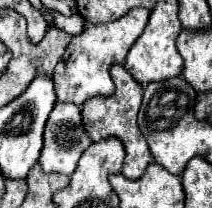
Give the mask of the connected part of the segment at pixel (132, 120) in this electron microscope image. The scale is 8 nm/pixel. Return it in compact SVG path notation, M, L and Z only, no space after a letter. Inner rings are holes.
M122 64L112 66L112 80L116 84L116 92L112 96L108 96L108 98L96 96L96 98L90 98L88 102L84 102L84 110L82 110L84 126L88 126L88 134L92 134L94 142L98 142L100 138L118 136L124 142L124 148L126 148L126 160L124 160L122 174L130 180L138 180L146 172L148 164L152 162L148 142L142 136L142 132L138 128L138 122L136 122L136 116L138 116L138 110L140 110L140 104L142 104L142 96L144 96L144 88L142 88L140 82L134 82L132 74Z

